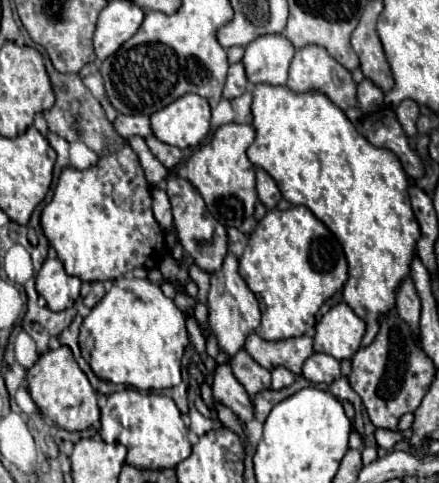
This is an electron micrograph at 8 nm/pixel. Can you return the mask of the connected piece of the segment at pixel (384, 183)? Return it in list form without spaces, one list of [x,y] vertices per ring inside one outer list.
[[[255,85],[251,109],[257,137],[247,149],[249,161],[265,169],[275,179],[281,195],[289,203],[309,207],[313,215],[339,239],[349,263],[349,279],[343,287],[343,299],[365,321],[367,333],[363,337],[363,347],[367,347],[379,333],[381,317],[395,309],[397,285],[409,277],[415,247],[421,237],[419,223],[411,221],[415,215],[407,195],[407,175],[391,153],[375,149],[363,135],[359,135],[345,113],[323,93],[297,95],[285,85]]]

